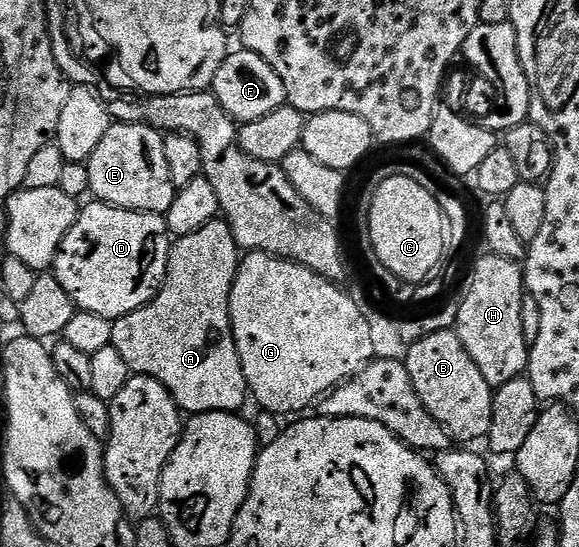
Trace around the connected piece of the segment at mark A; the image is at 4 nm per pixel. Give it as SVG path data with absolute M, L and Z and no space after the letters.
M216 219L212 223L200 227L200 231L192 231L192 235L184 235L183 237L177 238L177 240L171 244L170 258L168 259L166 278L162 284L162 289L143 307L143 309L132 311L128 315L119 317L118 320L114 322L114 330L112 331L110 343L116 347L116 351L120 351L120 356L124 358L124 363L128 363L131 374L139 377L151 377L160 383L164 383L164 387L172 395L172 399L178 405L179 409L182 410L183 414L238 413L239 410L241 410L241 405L244 404L245 401L248 401L246 380L244 379L244 371L242 370L240 355L236 347L232 319L230 318L230 292L232 291L234 280L238 274L239 264L240 250L230 230L230 224L224 219Z

